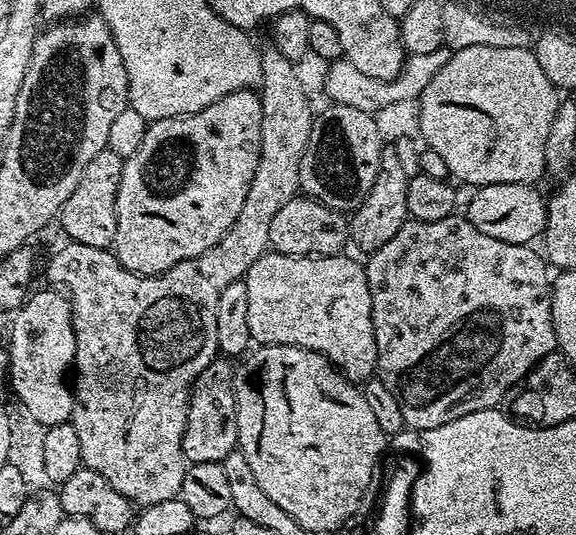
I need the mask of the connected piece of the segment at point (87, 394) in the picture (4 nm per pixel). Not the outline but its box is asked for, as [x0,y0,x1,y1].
[46,48,316,508]

